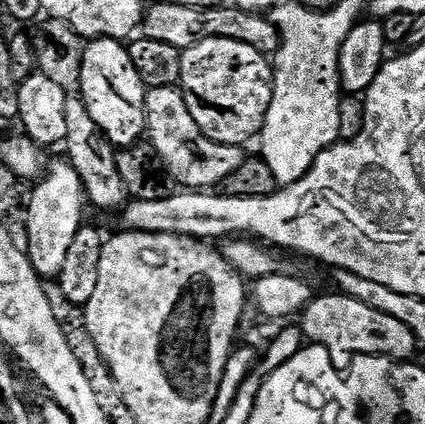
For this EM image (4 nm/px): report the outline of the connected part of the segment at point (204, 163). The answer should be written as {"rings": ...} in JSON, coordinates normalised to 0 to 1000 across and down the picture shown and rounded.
{"rings":[[[412,200],[362,205],[341,217],[339,231],[346,330],[365,347],[367,363],[381,375],[398,417],[414,425],[416,439],[442,450],[496,448],[579,377],[576,354],[567,344],[525,342],[471,307],[466,290],[456,290],[456,271],[447,271],[447,252],[438,252],[431,210]]]}

